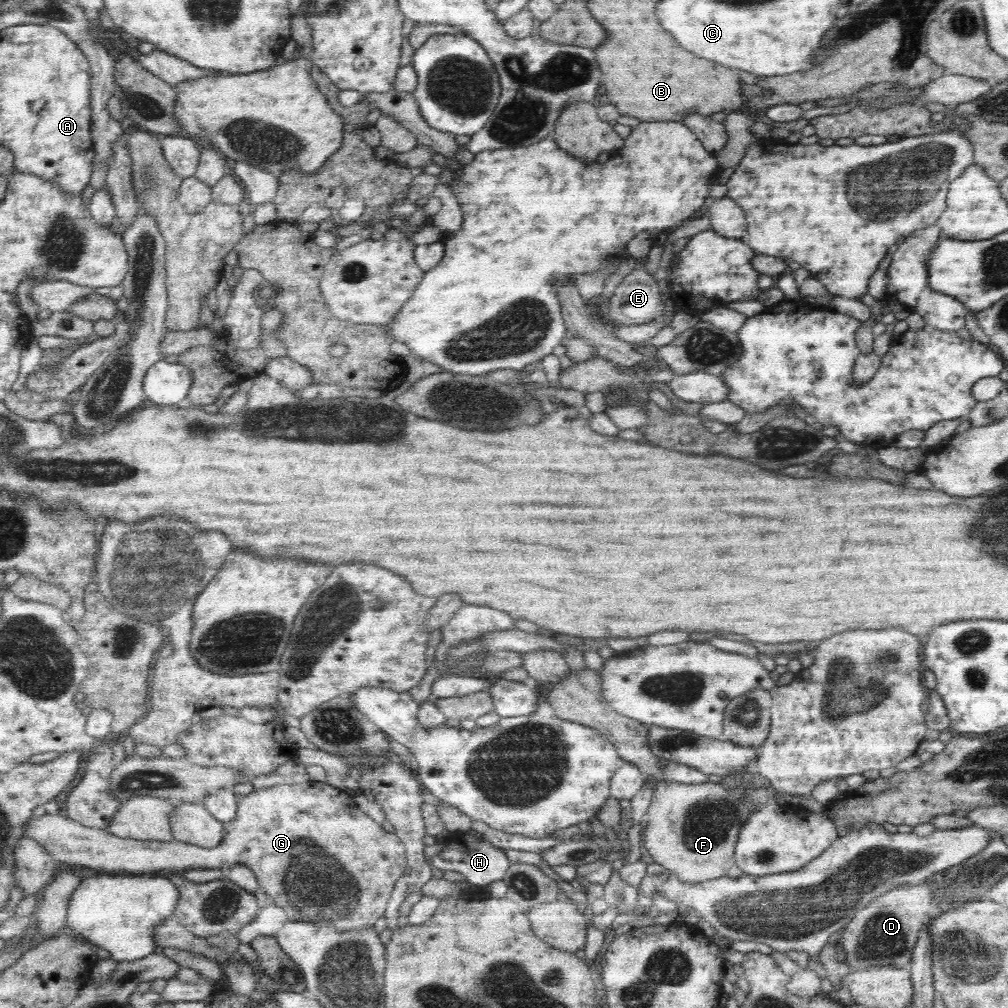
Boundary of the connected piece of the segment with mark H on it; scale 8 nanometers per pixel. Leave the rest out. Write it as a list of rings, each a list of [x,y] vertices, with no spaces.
[[[456,833],[451,835],[444,843],[445,848],[432,856],[431,868],[436,867],[438,870],[459,872],[470,886],[475,886],[476,888],[503,880],[511,864],[503,849],[495,847],[484,838],[478,839],[478,837],[474,837],[470,833]]]

